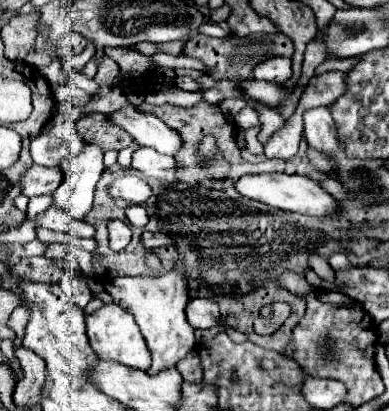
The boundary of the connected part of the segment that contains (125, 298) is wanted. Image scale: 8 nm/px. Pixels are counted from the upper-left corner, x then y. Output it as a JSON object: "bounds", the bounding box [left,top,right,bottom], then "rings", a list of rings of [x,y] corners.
{"bounds":[105,260,195,374],"rings":[[[175,260],[173,268],[159,276],[125,276],[115,278],[105,284],[105,290],[115,298],[115,302],[135,316],[137,326],[151,350],[153,366],[147,370],[149,374],[159,372],[163,368],[175,366],[187,352],[195,346],[195,330],[185,318],[185,306],[189,304],[189,286],[183,272],[183,262]]]}

